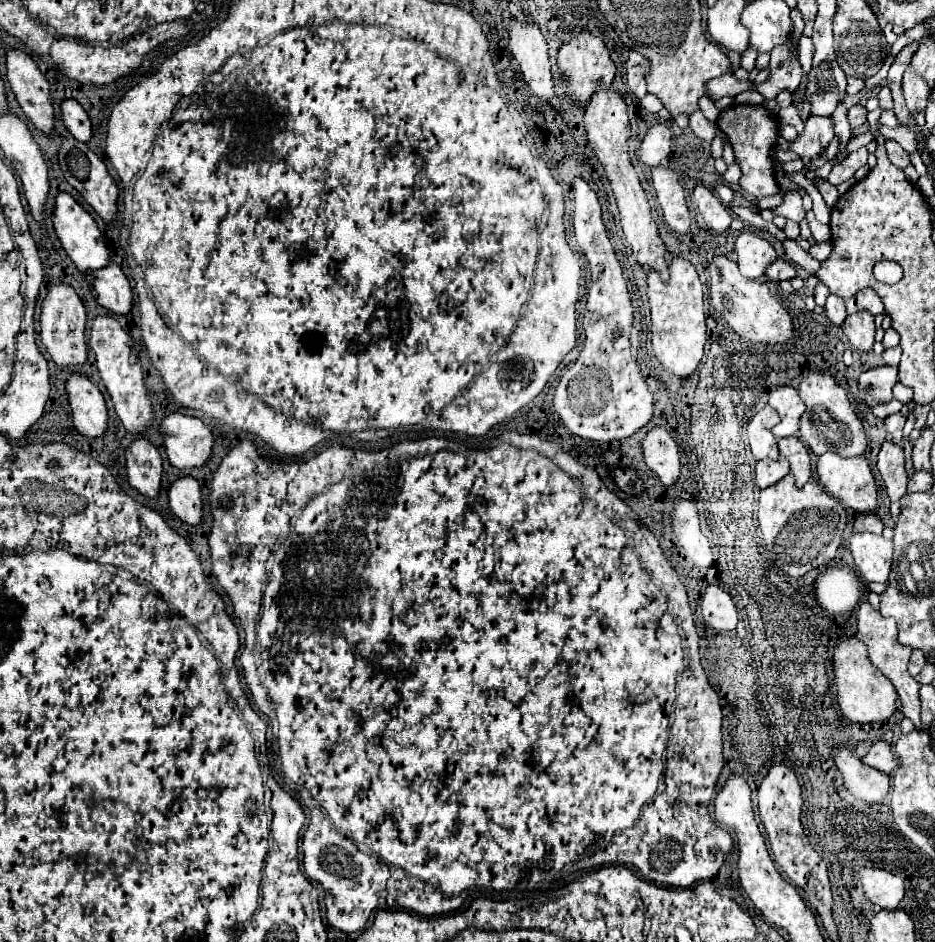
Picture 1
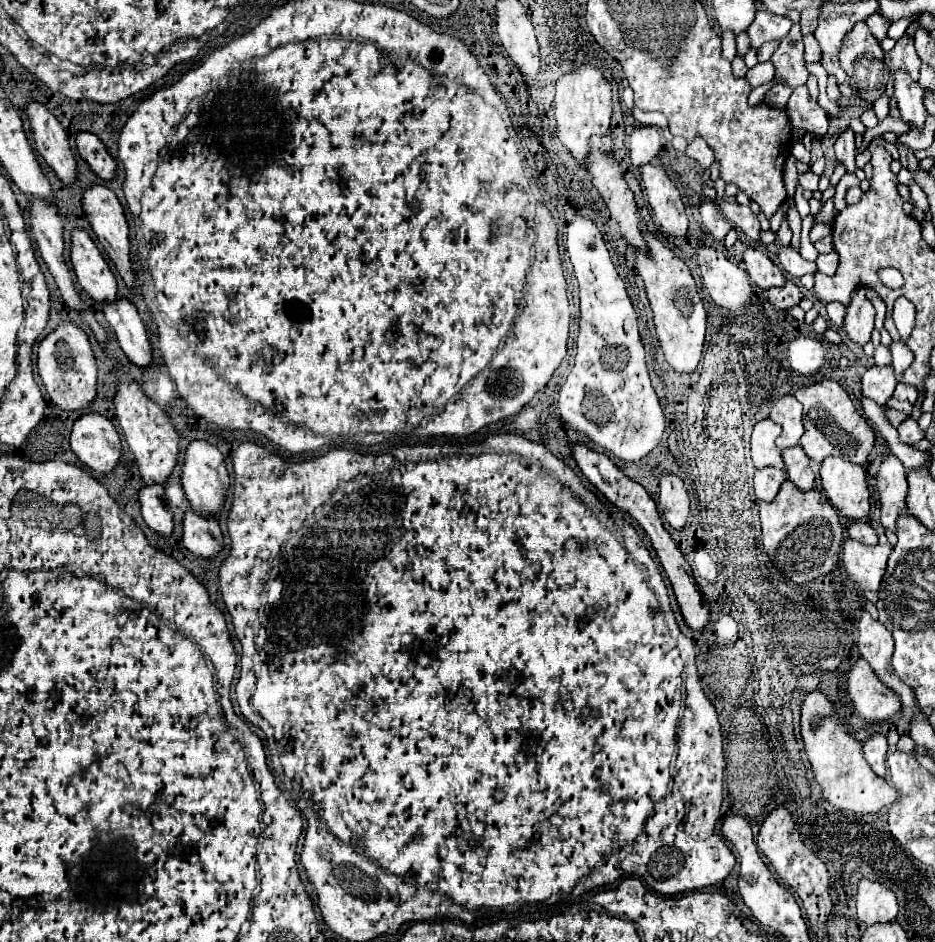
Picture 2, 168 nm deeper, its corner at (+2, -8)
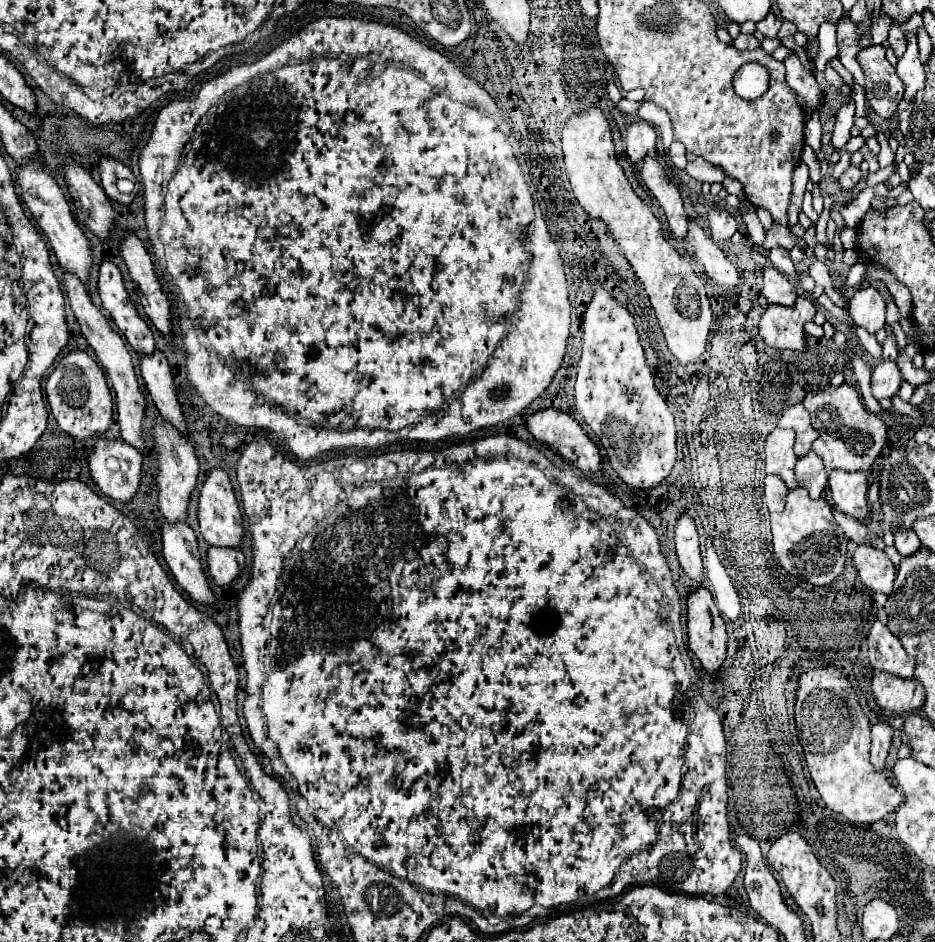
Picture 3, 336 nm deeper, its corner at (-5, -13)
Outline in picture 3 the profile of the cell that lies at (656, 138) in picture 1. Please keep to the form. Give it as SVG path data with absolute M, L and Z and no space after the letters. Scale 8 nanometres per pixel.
M632 122L626 126L626 156L632 160L632 162L640 162L644 160L644 156L648 152L654 150L656 146L656 130L650 122Z

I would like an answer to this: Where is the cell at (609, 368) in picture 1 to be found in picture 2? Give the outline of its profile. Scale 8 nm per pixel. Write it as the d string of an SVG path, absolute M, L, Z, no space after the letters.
M581 215L567 227L567 253L579 281L580 321L575 367L559 391L559 415L573 431L587 435L595 445L607 449L615 457L623 461L639 461L661 441L666 420L645 367L645 349L637 331L637 315L625 283L603 243L603 235L589 217Z

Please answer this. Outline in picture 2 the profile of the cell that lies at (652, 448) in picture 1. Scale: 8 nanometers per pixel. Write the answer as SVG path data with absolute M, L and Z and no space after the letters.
M663 471L659 477L659 503L667 523L673 529L683 529L689 513L689 495L683 481L671 471Z

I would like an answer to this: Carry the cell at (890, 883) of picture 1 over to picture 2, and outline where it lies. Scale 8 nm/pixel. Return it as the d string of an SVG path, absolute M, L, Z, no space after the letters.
M861 879L857 887L857 917L865 925L893 921L899 913L895 893L871 879Z

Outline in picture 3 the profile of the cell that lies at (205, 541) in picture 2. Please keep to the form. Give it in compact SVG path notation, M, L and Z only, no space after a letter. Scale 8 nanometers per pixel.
M208 548L208 568L214 582L222 588L232 586L232 582L244 572L244 554L240 550Z

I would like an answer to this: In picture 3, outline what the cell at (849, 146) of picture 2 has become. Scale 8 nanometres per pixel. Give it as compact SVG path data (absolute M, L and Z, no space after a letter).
M850 166L850 168L842 174L842 178L838 180L838 184L840 184L840 190L848 192L848 190L852 190L860 180L862 180L862 176L860 176L860 168Z

